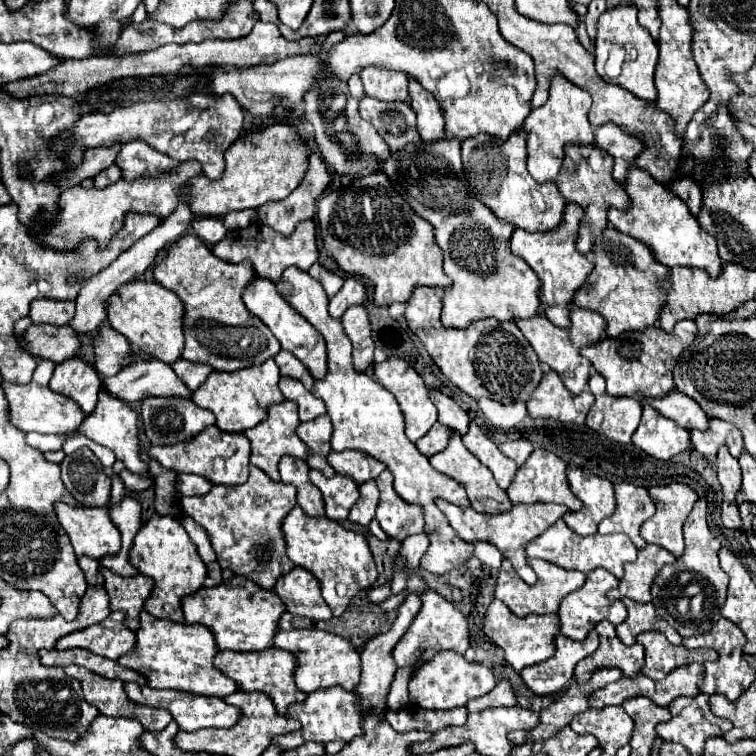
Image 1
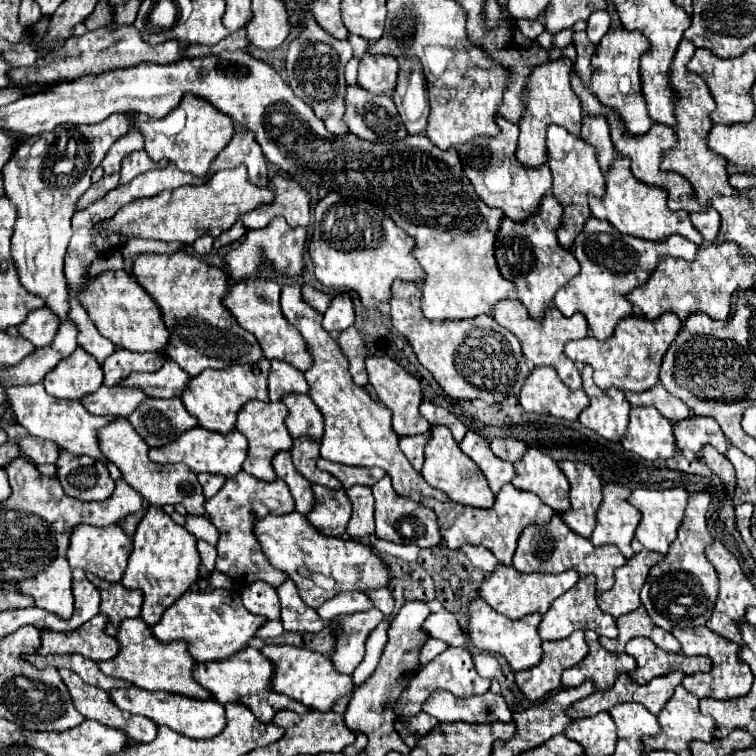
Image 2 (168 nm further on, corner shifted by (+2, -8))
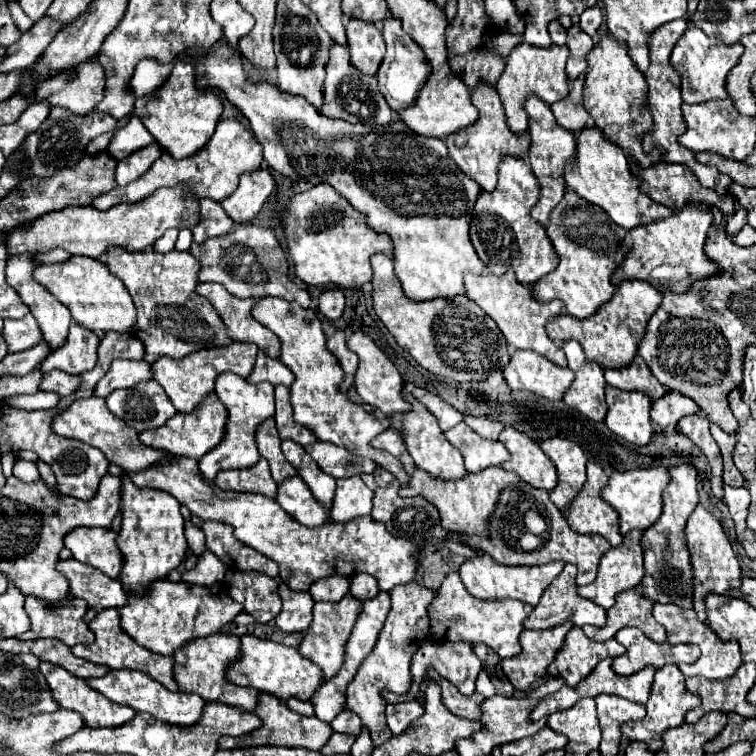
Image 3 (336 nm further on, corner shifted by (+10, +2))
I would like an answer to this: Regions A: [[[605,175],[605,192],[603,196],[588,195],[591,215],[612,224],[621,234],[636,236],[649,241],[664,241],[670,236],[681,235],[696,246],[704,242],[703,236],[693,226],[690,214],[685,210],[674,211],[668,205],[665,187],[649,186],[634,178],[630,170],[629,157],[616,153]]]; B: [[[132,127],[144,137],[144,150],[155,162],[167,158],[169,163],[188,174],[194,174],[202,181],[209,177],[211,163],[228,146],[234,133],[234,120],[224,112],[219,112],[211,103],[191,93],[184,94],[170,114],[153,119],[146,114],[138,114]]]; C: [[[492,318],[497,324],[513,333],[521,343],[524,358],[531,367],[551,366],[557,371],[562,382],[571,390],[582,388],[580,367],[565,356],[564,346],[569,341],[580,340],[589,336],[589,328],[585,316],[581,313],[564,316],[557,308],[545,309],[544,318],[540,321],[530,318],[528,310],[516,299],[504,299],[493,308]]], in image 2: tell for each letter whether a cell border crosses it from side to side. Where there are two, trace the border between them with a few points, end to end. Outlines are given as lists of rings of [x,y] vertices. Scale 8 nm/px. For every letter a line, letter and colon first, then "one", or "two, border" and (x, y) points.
A: one
B: one
C: one

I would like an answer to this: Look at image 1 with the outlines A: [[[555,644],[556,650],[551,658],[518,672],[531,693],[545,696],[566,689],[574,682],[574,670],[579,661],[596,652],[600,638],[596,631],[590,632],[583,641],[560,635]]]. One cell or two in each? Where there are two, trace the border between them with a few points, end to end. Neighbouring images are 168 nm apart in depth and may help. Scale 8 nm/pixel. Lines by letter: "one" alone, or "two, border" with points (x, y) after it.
A: one

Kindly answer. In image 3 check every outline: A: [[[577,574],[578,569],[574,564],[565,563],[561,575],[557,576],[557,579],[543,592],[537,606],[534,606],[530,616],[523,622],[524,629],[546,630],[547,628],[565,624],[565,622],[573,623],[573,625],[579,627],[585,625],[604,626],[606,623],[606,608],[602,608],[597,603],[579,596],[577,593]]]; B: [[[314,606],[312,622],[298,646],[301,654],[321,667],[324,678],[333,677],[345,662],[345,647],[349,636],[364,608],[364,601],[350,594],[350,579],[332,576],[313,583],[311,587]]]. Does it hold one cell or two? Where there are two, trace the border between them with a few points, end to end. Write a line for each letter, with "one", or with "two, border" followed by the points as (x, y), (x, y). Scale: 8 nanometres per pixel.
A: one
B: two, border (349, 593), (337, 600), (314, 602)

